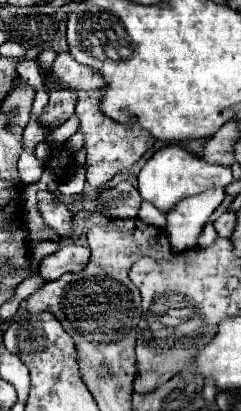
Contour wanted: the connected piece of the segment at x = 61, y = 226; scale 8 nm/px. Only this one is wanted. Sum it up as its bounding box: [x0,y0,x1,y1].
[38,191,74,237]

